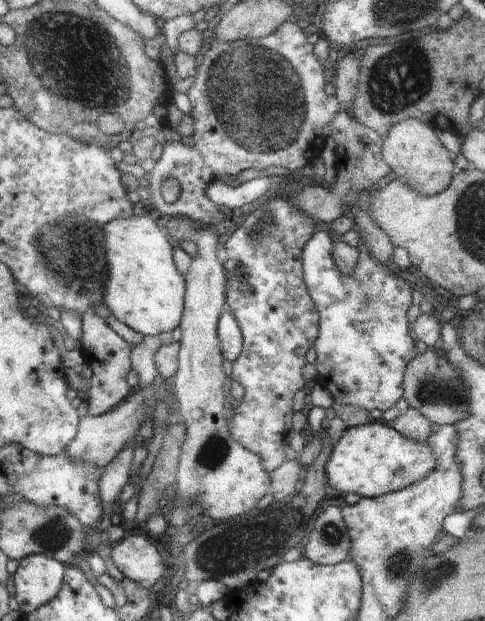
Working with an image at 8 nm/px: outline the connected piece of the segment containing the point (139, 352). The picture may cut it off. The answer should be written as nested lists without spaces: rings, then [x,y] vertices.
[[[144,336],[143,341],[132,346],[130,353],[132,369],[139,376],[137,388],[146,388],[157,379],[158,371],[154,362],[154,355],[160,348],[158,336]]]

